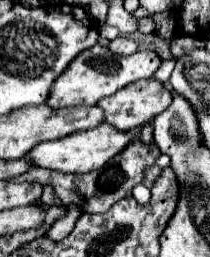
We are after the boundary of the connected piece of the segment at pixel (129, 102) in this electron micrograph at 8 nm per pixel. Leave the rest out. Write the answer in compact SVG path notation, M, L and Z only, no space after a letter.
M148 78L128 84L114 96L102 98L96 106L104 110L104 122L116 130L132 130L148 124L170 104L170 92L164 84Z

